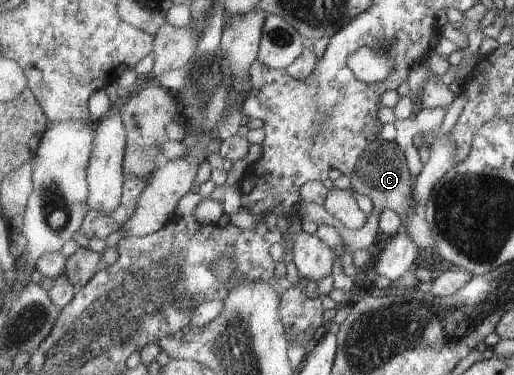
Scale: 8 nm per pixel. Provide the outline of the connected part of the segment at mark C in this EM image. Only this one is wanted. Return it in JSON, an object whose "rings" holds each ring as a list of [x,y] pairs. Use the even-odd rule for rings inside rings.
{"rings":[[[378,137],[375,142],[371,142],[363,152],[351,181],[351,189],[359,195],[369,197],[374,207],[379,208],[382,212],[387,209],[395,210],[403,219],[403,223],[407,225],[409,236],[418,248],[425,250],[425,248],[435,247],[437,240],[431,232],[429,222],[424,215],[411,206],[414,199],[413,176],[408,166],[407,156],[395,140],[387,142]]]}

